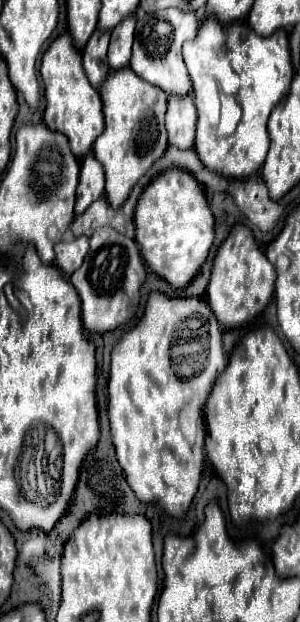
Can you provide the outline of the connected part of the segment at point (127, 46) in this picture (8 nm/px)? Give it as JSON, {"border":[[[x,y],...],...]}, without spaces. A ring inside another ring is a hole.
{"border":[[[127,16],[119,26],[115,26],[115,30],[111,30],[111,44],[109,44],[111,70],[121,70],[129,66],[133,32],[135,32],[135,16]]]}

